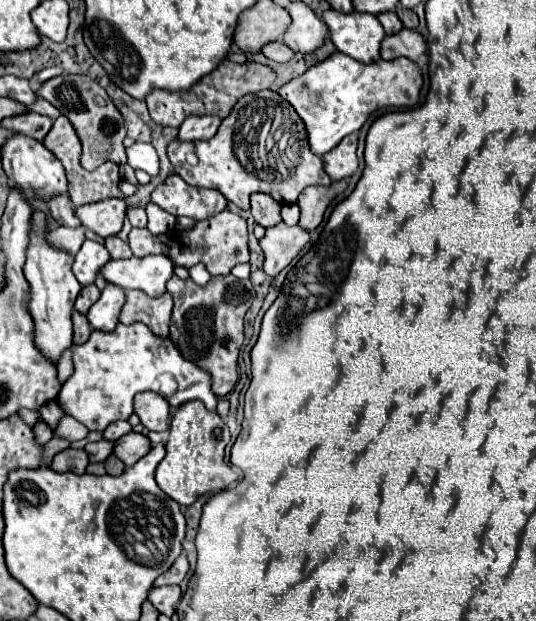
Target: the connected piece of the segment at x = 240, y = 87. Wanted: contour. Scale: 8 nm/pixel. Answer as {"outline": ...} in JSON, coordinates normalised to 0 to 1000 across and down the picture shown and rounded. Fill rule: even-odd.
{"outline":[[[418,95],[407,111],[399,111],[388,124],[377,124],[366,137],[358,137],[358,143],[351,143],[351,150],[306,150],[306,143],[287,143],[287,150],[272,156],[272,169],[284,192],[306,205],[336,205],[351,185],[407,185],[410,192],[418,192],[425,188],[440,163],[459,150],[504,143],[511,124],[511,114],[496,105],[481,105],[470,98],[444,105]]]}

